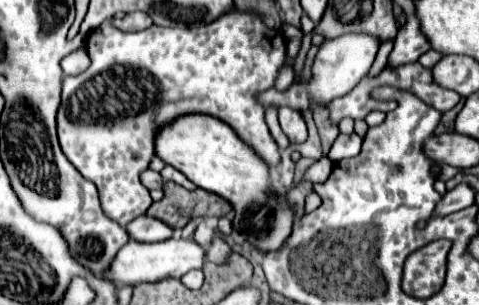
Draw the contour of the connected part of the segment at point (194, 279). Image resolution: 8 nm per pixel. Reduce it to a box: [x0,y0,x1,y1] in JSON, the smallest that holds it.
[182,269,204,289]

